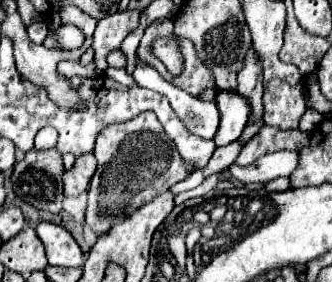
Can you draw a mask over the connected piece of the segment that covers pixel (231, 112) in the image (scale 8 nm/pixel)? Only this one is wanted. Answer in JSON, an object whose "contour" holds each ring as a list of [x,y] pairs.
{"contour":[[[220,91],[216,97],[216,105],[220,111],[220,127],[214,135],[214,143],[220,147],[240,137],[250,115],[250,107],[246,105],[246,99],[232,91]]]}

